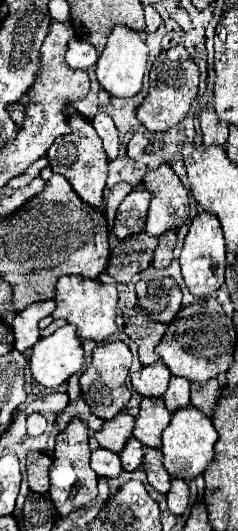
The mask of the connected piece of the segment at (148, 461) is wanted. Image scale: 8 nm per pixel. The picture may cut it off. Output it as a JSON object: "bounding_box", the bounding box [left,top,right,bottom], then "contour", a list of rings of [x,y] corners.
{"bounding_box":[143,448,171,494],"contour":[[[145,448],[145,456],[143,456],[143,470],[147,474],[149,484],[159,492],[159,494],[167,494],[171,488],[171,476],[165,472],[163,468],[163,452],[161,450],[153,450],[153,448]]]}

